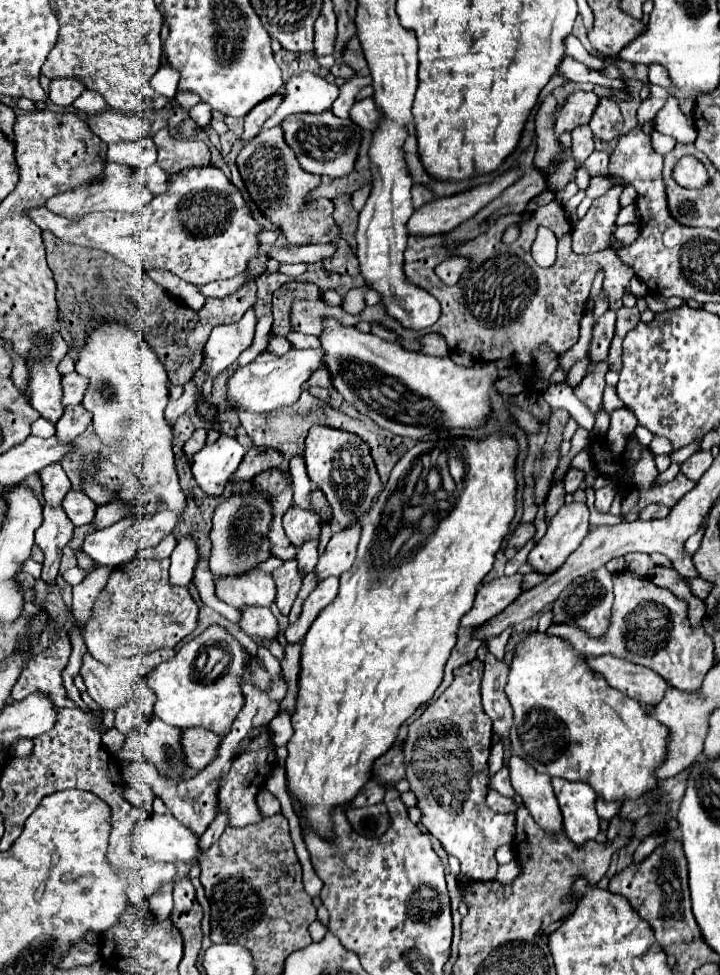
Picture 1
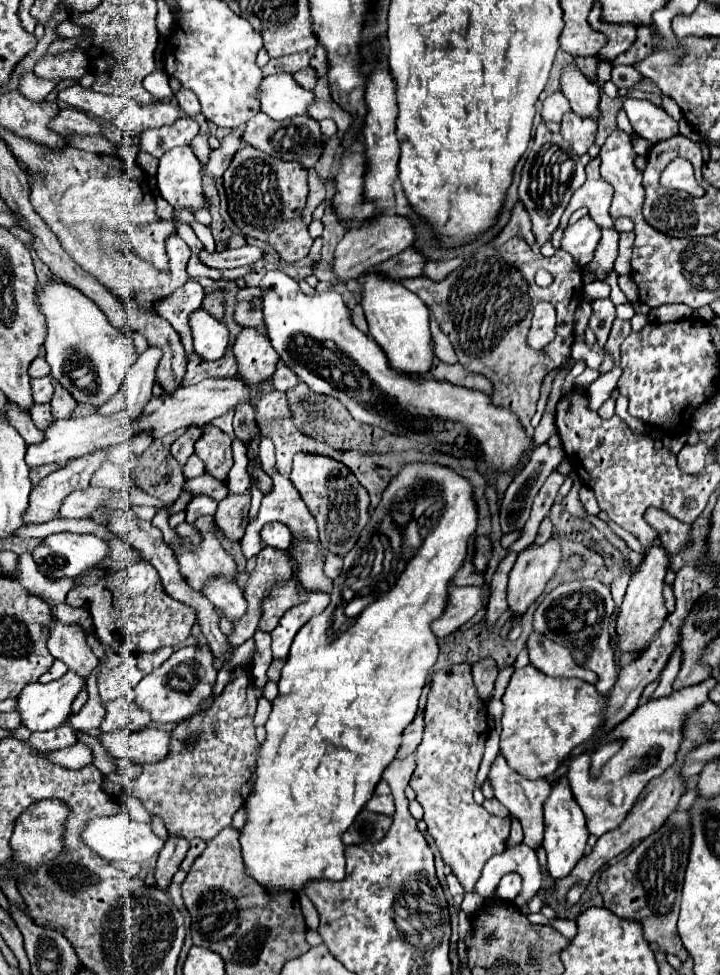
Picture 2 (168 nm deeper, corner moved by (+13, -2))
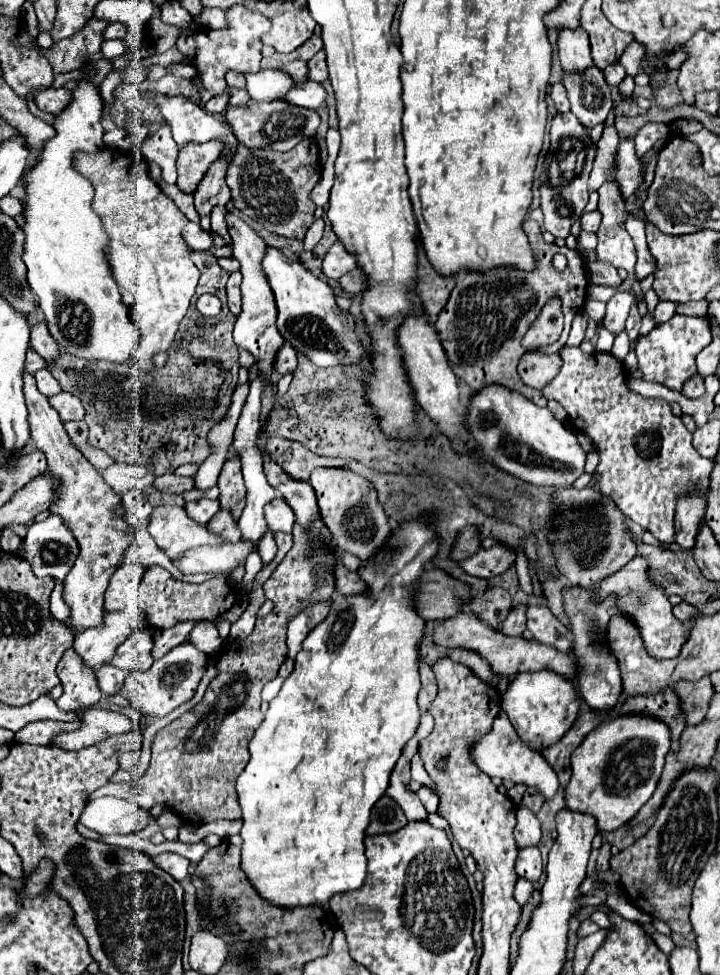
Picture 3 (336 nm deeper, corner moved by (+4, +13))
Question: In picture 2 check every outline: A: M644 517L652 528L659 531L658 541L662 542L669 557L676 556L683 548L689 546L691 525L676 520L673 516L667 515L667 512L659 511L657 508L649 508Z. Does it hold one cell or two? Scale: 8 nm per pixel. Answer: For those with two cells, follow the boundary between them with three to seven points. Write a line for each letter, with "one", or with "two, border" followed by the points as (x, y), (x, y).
A: one

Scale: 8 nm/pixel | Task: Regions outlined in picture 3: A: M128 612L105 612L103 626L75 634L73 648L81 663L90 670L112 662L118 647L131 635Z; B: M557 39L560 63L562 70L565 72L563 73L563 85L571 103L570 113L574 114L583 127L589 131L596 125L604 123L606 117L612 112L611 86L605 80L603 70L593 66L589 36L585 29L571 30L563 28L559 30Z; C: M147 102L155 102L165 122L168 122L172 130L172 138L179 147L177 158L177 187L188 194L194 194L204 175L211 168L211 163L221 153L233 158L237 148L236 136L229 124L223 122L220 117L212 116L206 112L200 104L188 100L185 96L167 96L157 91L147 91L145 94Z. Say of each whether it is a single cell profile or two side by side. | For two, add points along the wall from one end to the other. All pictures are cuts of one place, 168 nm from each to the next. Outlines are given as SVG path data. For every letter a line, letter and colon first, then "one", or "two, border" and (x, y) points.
A: one
B: two, border (592, 66), (581, 72), (565, 72)
C: two, border (179, 149), (189, 142), (199, 143), (218, 139), (222, 144), (222, 152)

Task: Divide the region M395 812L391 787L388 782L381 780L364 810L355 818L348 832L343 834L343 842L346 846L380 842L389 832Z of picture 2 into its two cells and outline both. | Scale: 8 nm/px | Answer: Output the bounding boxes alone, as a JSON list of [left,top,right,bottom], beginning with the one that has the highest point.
[[364,780,396,816],[342,809,392,846]]

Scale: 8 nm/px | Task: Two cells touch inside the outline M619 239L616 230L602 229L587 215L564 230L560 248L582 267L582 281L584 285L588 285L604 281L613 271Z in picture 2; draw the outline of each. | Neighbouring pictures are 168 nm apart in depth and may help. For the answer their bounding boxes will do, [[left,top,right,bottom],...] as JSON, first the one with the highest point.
[[560,216,602,267],[582,228,620,285]]

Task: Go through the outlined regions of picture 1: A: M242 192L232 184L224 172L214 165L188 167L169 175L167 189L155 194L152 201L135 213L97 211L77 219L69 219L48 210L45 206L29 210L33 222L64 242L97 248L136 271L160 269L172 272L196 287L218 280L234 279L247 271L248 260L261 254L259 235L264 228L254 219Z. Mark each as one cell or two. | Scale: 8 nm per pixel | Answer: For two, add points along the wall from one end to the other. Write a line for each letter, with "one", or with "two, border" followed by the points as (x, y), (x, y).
A: one

